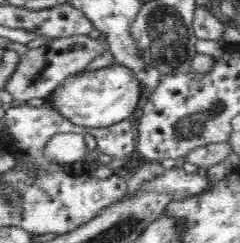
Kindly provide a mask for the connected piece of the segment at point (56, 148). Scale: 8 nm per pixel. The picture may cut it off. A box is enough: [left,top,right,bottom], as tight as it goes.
[42,134,87,164]

